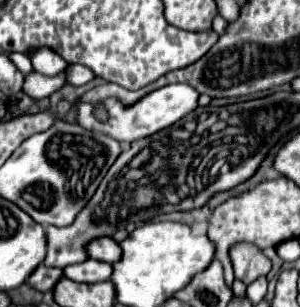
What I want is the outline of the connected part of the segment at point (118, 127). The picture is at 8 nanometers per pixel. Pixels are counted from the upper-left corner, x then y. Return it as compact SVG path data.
M174 83L174 85L166 85L158 91L152 91L150 95L142 97L142 101L138 101L132 107L124 107L118 99L110 97L110 119L108 121L96 119L94 105L78 103L78 123L90 131L106 133L120 143L132 143L136 139L150 137L150 135L174 125L178 119L182 119L184 115L188 115L190 111L194 111L198 107L198 97L200 97L200 93L186 83Z

